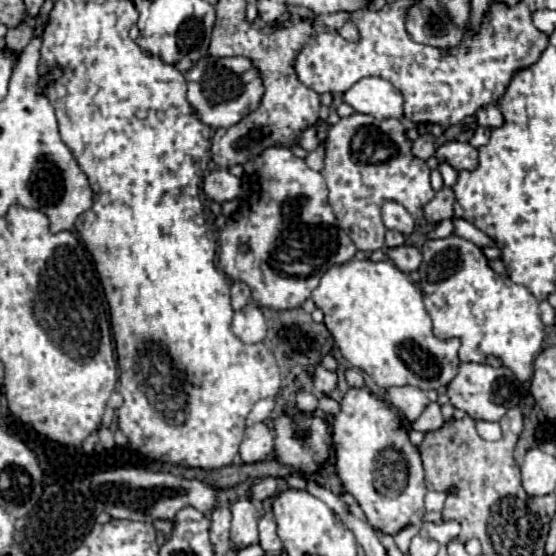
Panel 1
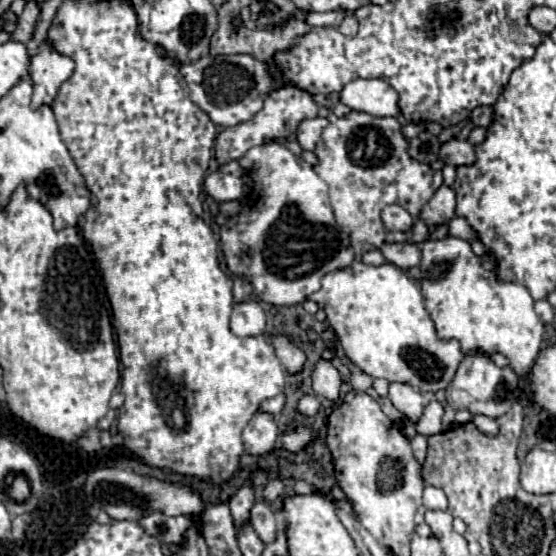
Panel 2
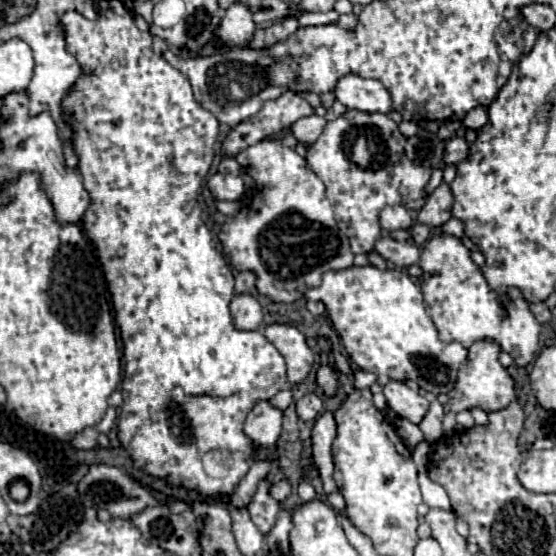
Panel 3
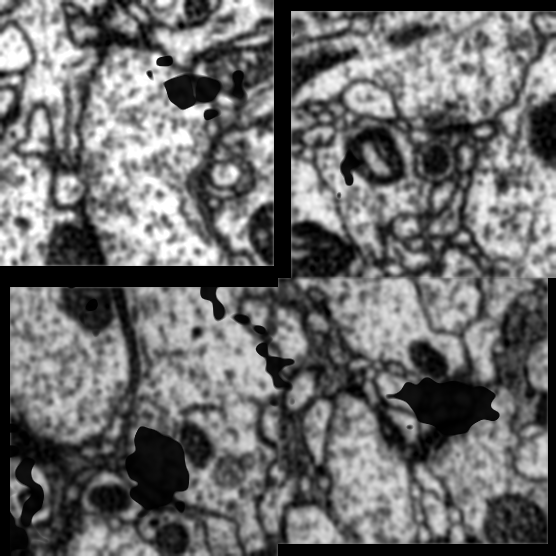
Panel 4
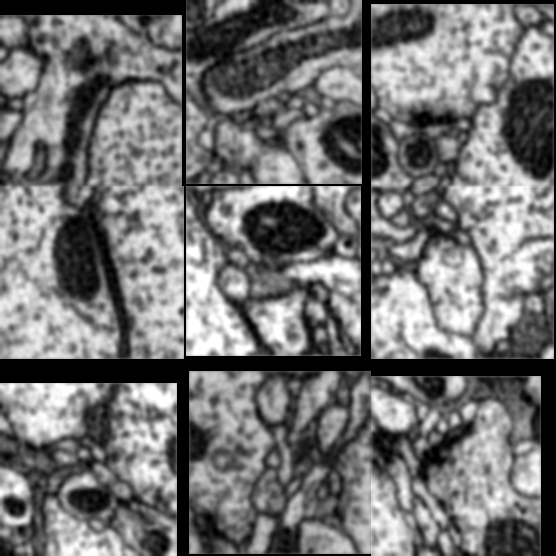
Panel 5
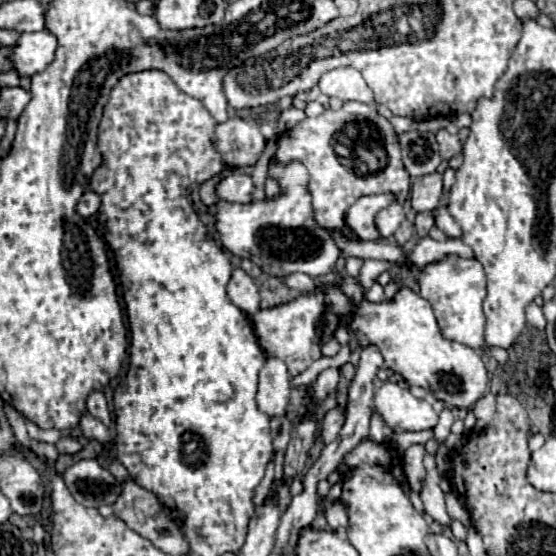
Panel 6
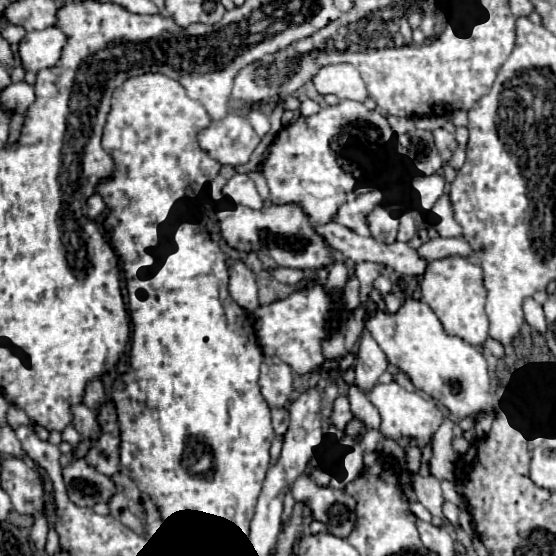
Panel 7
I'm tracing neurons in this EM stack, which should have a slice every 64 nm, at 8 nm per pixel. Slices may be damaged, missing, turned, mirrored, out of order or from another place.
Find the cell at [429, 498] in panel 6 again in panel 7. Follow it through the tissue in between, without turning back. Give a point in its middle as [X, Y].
[428, 488]

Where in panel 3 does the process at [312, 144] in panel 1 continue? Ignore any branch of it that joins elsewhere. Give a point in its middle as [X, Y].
[307, 130]

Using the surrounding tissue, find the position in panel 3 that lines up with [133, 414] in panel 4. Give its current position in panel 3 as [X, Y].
[123, 405]

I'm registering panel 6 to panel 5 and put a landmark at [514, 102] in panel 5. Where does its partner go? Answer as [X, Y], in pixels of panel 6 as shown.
[517, 99]

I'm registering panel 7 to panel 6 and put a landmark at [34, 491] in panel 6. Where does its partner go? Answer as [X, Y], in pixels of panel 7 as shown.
[34, 491]

